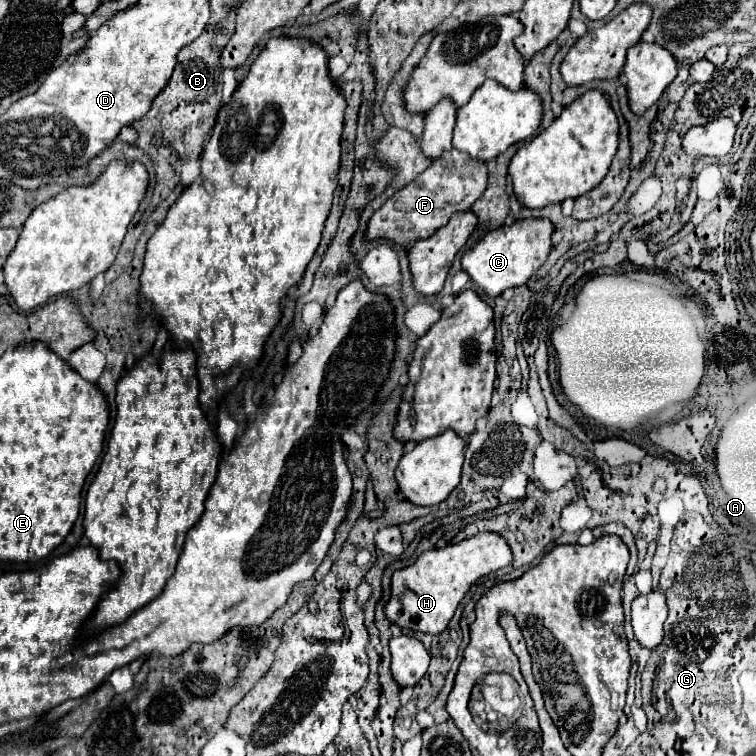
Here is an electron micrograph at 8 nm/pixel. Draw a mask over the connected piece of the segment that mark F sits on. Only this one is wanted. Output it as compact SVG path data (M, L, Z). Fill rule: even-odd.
M455 148L449 152L443 152L443 156L433 160L433 164L421 176L417 176L411 184L407 184L393 198L389 198L371 216L367 234L369 238L383 236L403 248L411 248L415 240L429 238L437 228L445 226L451 214L469 210L473 202L479 196L483 196L487 188L487 180L489 180L489 170L483 160L473 160L471 156Z

